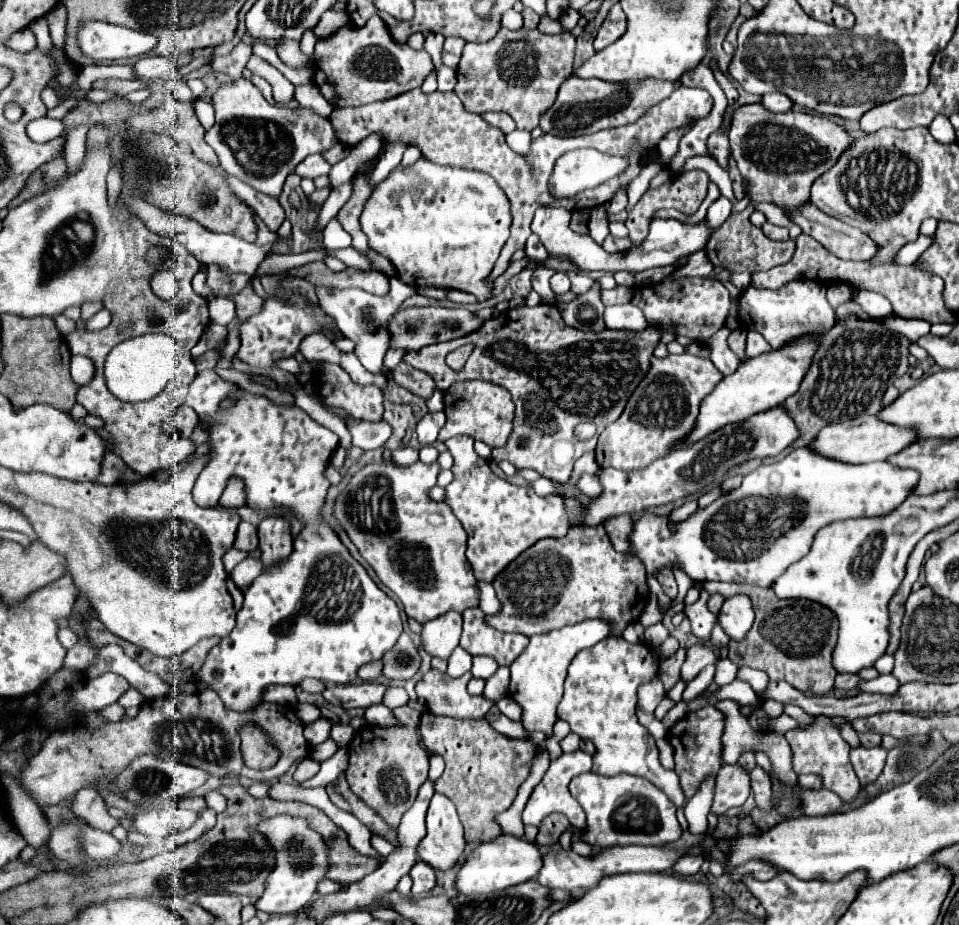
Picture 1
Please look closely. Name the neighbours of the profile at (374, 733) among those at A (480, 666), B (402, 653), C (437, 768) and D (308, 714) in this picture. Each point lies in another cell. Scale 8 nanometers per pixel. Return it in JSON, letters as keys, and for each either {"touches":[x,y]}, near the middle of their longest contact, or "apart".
{"A":"apart","B":"apart","C":{"touches":[428,767]},"D":"apart"}

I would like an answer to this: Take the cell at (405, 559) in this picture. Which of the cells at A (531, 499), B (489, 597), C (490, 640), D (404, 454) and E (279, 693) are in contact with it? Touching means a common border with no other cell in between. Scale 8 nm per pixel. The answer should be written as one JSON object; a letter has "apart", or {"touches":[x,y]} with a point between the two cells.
{"A":{"touches":[466,540]},"B":{"touches":[478,594]},"C":{"touches":[469,608]},"D":{"touches":[402,466]},"E":"apart"}

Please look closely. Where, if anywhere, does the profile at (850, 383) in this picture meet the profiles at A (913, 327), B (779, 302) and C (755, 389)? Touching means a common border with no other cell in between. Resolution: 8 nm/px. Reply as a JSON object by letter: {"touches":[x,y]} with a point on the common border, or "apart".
{"A":{"touches":[891,330]},"B":{"touches":[830,328]},"C":{"touches":[805,371]}}

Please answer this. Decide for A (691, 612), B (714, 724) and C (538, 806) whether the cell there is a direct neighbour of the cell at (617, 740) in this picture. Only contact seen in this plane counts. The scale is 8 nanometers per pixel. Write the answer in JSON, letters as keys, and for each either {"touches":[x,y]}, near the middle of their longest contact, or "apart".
{"A":"apart","B":{"touches":[679,784]},"C":{"touches":[592,763]}}

